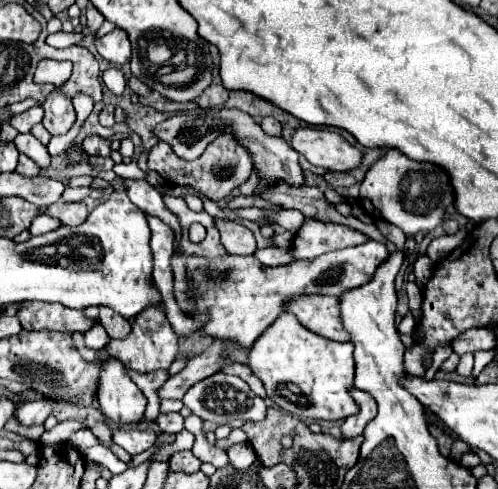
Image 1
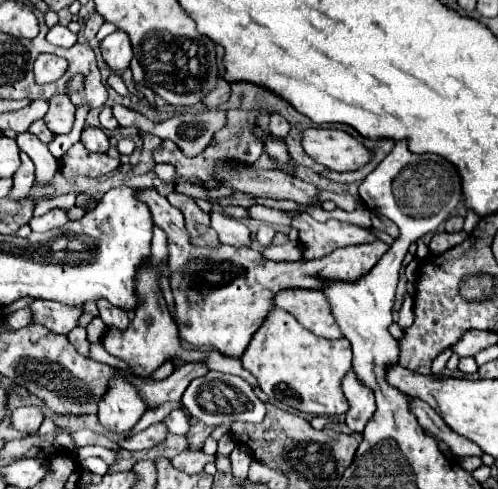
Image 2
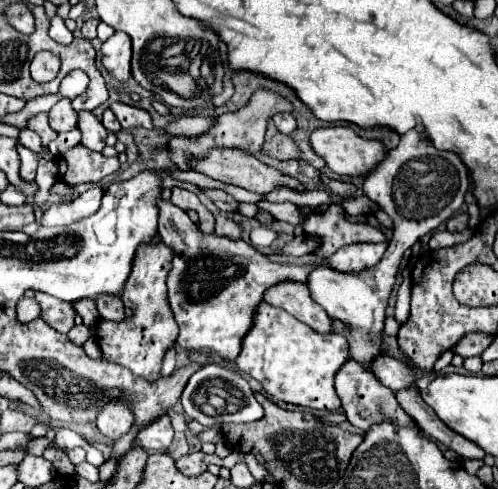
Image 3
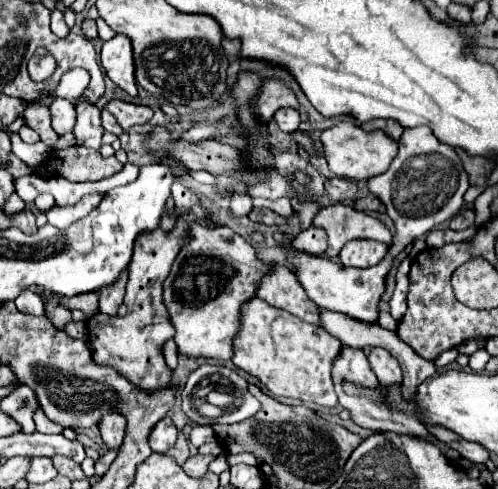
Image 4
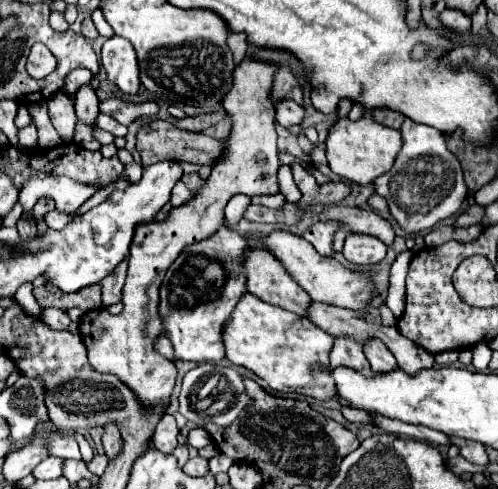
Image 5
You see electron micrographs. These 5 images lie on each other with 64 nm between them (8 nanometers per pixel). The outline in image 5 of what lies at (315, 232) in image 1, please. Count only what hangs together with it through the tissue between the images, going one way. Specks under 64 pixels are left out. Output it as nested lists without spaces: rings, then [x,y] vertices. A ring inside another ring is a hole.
[[[276,194],[276,196],[254,196],[252,204],[262,204],[262,206],[270,206],[270,208],[280,208],[284,204],[284,196]],[[330,206],[320,214],[320,220],[338,220],[342,222],[342,230],[336,232],[334,236],[334,252],[342,250],[344,238],[350,232],[360,232],[360,234],[372,234],[378,236],[384,244],[392,244],[396,234],[394,228],[388,220],[380,218],[372,210],[362,210],[362,208],[348,208],[348,206]]]

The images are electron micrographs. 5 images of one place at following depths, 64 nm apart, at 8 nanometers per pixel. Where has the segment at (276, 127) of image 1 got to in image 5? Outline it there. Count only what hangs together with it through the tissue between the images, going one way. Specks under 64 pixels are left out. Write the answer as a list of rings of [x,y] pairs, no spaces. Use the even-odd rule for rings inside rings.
[[[280,100],[280,104],[276,104],[276,122],[282,124],[284,128],[292,124],[300,124],[302,116],[304,116],[304,108],[294,100]]]

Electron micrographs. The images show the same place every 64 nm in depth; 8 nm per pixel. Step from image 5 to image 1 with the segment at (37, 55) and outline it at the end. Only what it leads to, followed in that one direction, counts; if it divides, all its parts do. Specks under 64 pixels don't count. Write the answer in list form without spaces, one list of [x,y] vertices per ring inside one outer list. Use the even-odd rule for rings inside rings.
[[[40,60],[36,74],[34,74],[34,82],[52,82],[56,86],[60,86],[62,82],[68,80],[72,72],[72,64],[68,64],[66,60]]]

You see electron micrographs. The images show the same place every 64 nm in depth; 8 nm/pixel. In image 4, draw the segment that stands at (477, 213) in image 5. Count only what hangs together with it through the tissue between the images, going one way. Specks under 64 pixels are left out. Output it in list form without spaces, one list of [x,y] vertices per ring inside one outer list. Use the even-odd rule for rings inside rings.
[[[468,208],[468,210],[456,214],[456,216],[450,220],[450,228],[454,228],[454,230],[464,230],[464,228],[472,226],[474,220],[476,220],[476,212],[474,212],[472,208]]]

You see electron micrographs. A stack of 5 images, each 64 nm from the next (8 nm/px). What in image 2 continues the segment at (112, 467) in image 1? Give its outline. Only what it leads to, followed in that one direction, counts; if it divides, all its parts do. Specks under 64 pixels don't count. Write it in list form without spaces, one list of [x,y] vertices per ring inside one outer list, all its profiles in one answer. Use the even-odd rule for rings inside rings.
[[[84,446],[77,449],[74,454],[76,454],[76,460],[79,464],[83,464],[88,456],[100,456],[100,458],[104,458],[106,464],[112,464],[116,460],[116,456],[108,448],[102,448],[102,446]]]

